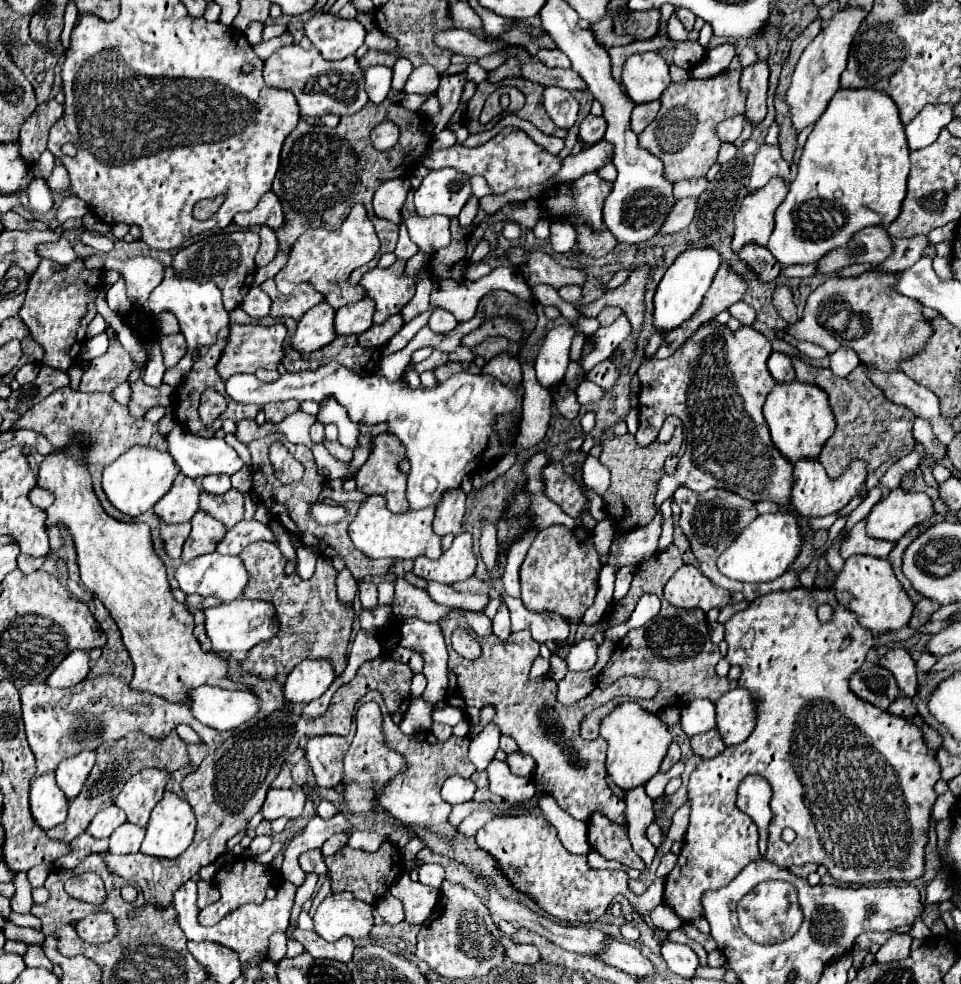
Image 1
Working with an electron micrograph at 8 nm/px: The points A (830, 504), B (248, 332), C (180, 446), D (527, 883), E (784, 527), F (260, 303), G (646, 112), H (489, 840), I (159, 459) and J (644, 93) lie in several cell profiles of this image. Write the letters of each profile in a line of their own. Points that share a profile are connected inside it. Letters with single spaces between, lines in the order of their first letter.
A
B
C
D H
E
F
G
I
J

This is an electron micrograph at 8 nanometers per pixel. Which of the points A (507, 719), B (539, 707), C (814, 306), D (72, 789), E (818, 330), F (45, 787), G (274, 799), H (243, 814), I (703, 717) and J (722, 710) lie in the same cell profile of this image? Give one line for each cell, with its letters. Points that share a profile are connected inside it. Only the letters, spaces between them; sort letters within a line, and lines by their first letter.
A B
C E
D
F
G
H
I
J

